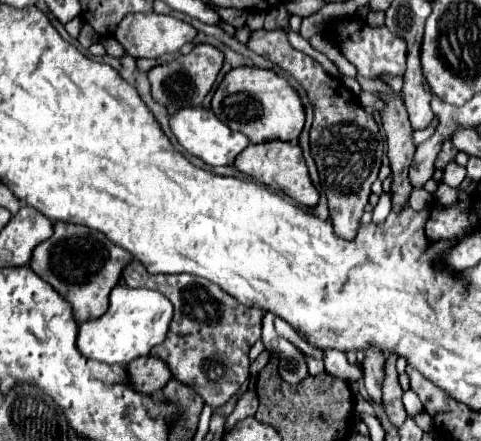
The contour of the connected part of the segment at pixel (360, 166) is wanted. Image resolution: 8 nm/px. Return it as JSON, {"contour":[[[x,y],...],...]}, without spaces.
{"contour":[[[284,28],[252,32],[248,48],[264,56],[266,60],[278,64],[284,72],[290,72],[306,90],[314,108],[314,122],[310,128],[310,148],[312,158],[320,172],[322,188],[328,198],[334,232],[340,238],[352,240],[356,236],[364,206],[368,204],[370,186],[378,178],[384,154],[384,140],[374,116],[364,112],[354,94],[340,80],[324,72],[322,66],[304,52],[292,48],[288,42],[288,32]]]}

